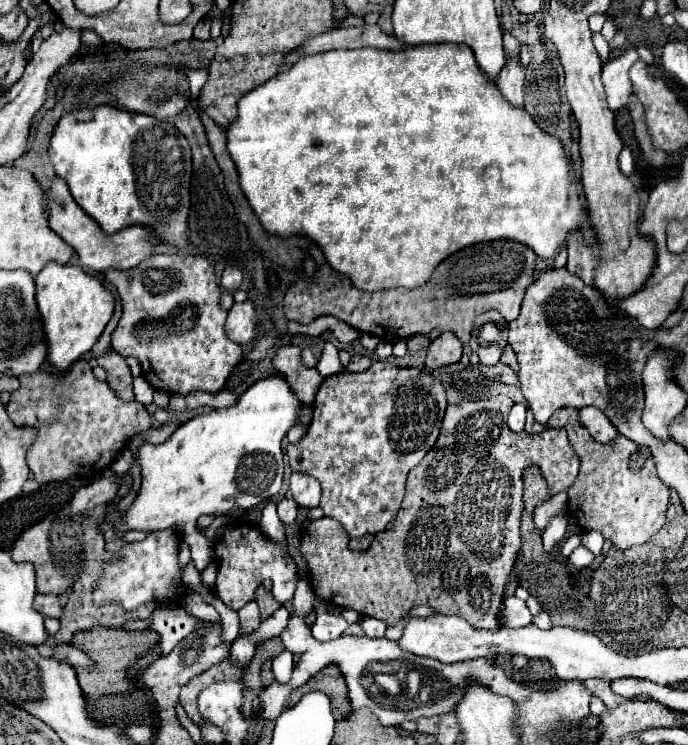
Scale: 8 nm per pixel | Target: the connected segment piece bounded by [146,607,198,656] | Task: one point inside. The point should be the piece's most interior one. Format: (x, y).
(173, 623)

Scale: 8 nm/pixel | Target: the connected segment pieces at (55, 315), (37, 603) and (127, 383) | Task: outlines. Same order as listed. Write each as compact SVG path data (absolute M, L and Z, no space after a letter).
M50 261L42 273L36 275L36 301L38 301L38 309L42 313L42 321L44 321L44 329L46 329L46 343L48 343L48 361L54 363L60 371L68 369L80 355L88 353L94 343L100 339L104 327L108 325L112 311L114 311L114 295L92 275L84 273L80 267L74 265L58 265L54 261Z
M36 595L34 599L34 609L38 609L44 617L62 617L64 605L56 595Z
M112 347L96 357L98 365L102 369L106 369L108 373L108 383L112 385L114 393L122 399L122 401L134 401L134 393L132 393L132 373L130 373L130 367L126 365L124 357L118 355Z

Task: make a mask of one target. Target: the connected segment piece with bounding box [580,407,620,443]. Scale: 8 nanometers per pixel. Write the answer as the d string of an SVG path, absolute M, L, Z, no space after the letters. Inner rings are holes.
M594 407L580 409L580 421L590 429L592 437L600 443L610 443L620 435L618 429L610 425L610 419L600 409L594 409Z

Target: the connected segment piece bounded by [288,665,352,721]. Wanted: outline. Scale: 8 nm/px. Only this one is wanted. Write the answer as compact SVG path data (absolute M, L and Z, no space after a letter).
M336 665L324 667L316 677L310 677L310 681L306 681L302 687L298 687L290 695L288 706L294 706L308 691L322 691L330 697L332 713L334 713L336 721L346 719L352 713L350 699L348 699L348 687L344 683L344 675L340 673L340 669L336 669Z

